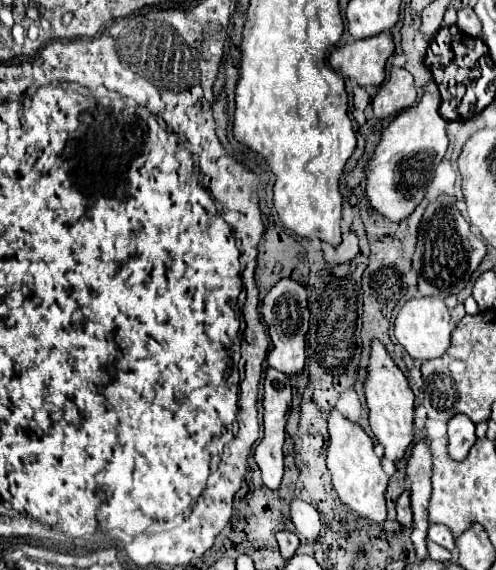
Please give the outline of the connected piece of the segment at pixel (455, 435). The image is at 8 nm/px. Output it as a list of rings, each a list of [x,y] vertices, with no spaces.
[[[454,415],[448,421],[448,455],[454,461],[460,461],[468,455],[470,447],[476,443],[474,423],[466,415]]]

